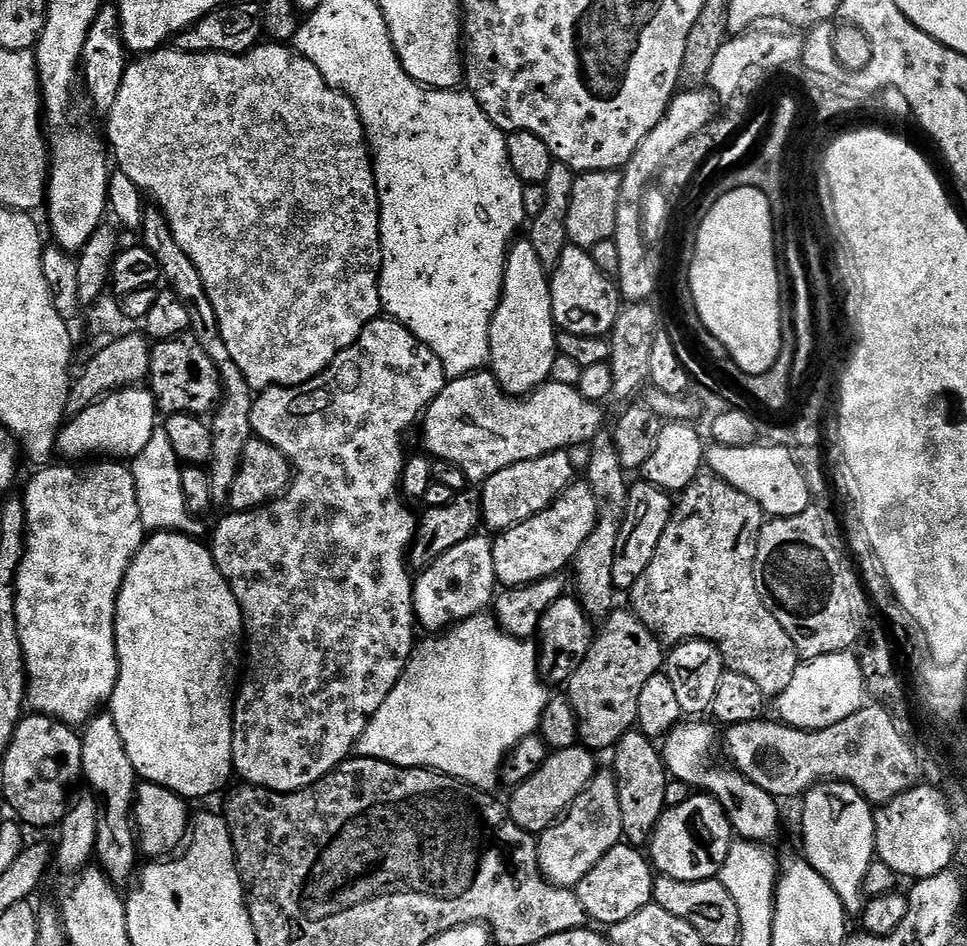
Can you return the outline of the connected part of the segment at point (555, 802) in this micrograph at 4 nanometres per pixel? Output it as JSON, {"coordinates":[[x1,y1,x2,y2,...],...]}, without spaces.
{"coordinates":[[583,746,574,748,557,748,542,762,542,766,530,778,511,789,512,797,506,800,508,817,522,830,539,834,552,827,571,804,576,801,578,794,598,771,598,765,591,751]]}

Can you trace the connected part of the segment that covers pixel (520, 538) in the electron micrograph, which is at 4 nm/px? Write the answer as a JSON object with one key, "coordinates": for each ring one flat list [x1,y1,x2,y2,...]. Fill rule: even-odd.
{"coordinates":[[573,482,549,508,492,540,497,581,510,589,563,573,594,530,598,516,598,502,591,486,587,482]]}

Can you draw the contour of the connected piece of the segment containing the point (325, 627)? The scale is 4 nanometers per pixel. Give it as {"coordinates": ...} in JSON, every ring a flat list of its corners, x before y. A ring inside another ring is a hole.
{"coordinates":[[377,318,364,327,362,334,346,351,334,357,329,368,318,373,312,380,304,384,266,388,253,399,252,431,255,439,270,442,270,446,277,448,286,457,296,473,283,496,273,500,271,504,249,508,247,512,228,514,217,526,216,533,212,532,210,536,212,556,216,559,218,570,228,579,228,585,244,619,243,639,246,641,248,669,245,672,243,669,232,709,232,767,235,775,241,776,244,784,255,784,256,787,268,788,271,792,297,792,318,782,353,755,356,743,371,722,372,715,380,709,382,702,386,702,390,690,394,690,394,686,400,681,400,675,408,664,408,657,414,651,414,576,406,557,416,537,418,520,396,501,404,464,392,463,404,452,404,435,411,430,415,420,417,423,423,417,430,402,438,398,445,383,442,362,438,354,430,350,430,346,423,344,411,330,398,321]]}

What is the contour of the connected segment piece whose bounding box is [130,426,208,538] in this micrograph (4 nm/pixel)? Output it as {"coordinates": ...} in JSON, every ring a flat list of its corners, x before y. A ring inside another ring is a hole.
{"coordinates":[[162,426,156,428,154,434,151,435,150,442,146,444,145,450,133,459,130,467,135,480,135,492,138,494,139,513,142,514,146,528,151,527,155,522,156,511,161,508,165,518,176,523,173,525,180,526,180,523,184,523,182,526,187,535,193,538,202,538,207,535,208,530,201,526,204,524,203,519,193,516,189,507,186,506,185,495,182,492,182,464,174,454,170,438,167,437],[204,534,205,536,203,536]]}

